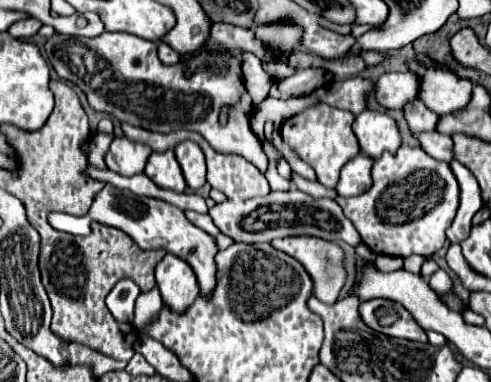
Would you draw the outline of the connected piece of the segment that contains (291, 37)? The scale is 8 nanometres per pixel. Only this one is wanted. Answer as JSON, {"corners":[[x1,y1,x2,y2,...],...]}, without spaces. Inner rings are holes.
{"corners":[[261,25,261,27,255,27,253,31,269,47,281,49,281,51,283,49,293,51,301,37,301,29,295,25]]}

